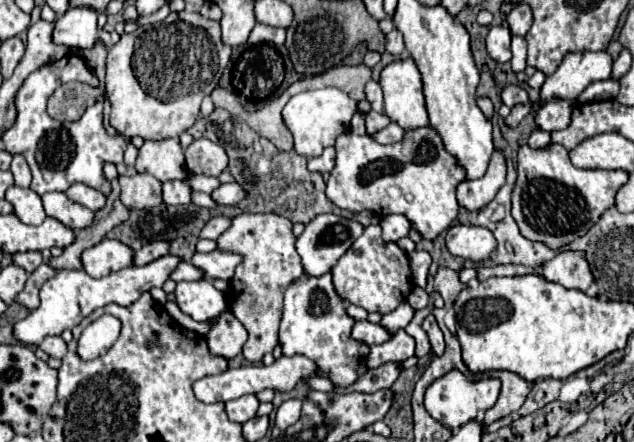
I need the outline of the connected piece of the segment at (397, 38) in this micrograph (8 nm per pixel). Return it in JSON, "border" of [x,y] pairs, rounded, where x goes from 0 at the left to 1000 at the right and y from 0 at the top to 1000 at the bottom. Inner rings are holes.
{"border":[[[618,68],[615,77],[609,77],[609,118],[621,122],[621,127],[637,122],[637,90],[634,90],[628,68]]]}

